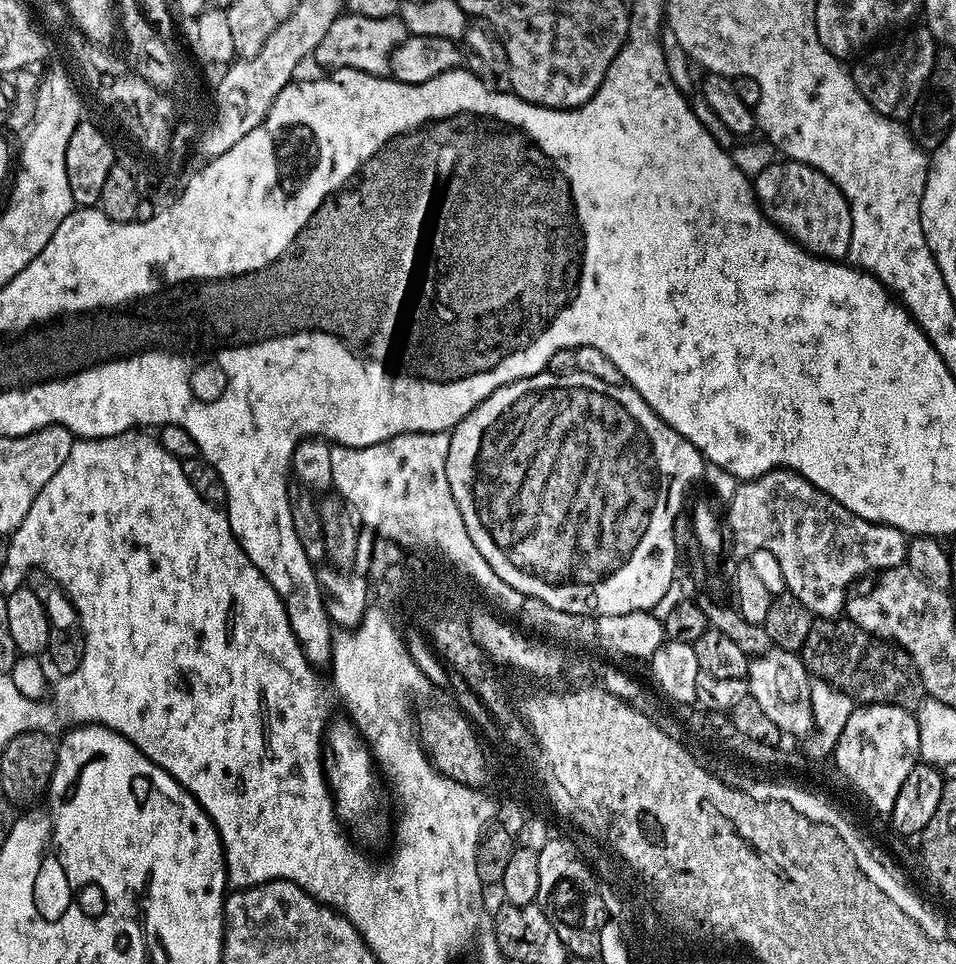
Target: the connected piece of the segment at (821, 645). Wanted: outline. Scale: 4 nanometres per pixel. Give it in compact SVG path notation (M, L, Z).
M847 618L817 619L802 649L802 659L813 677L833 684L864 704L889 704L915 710L926 699L918 666L914 666L910 654L904 648L873 639Z

